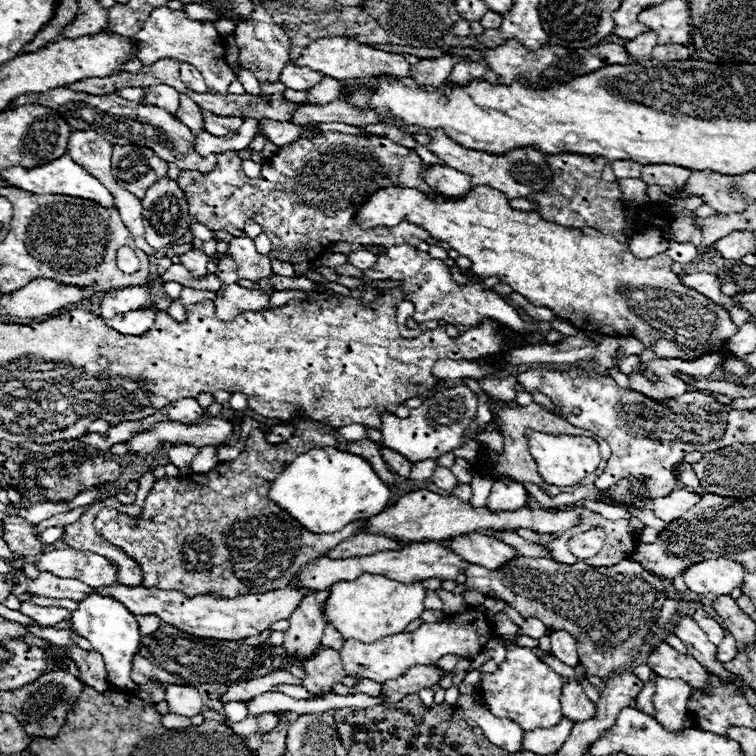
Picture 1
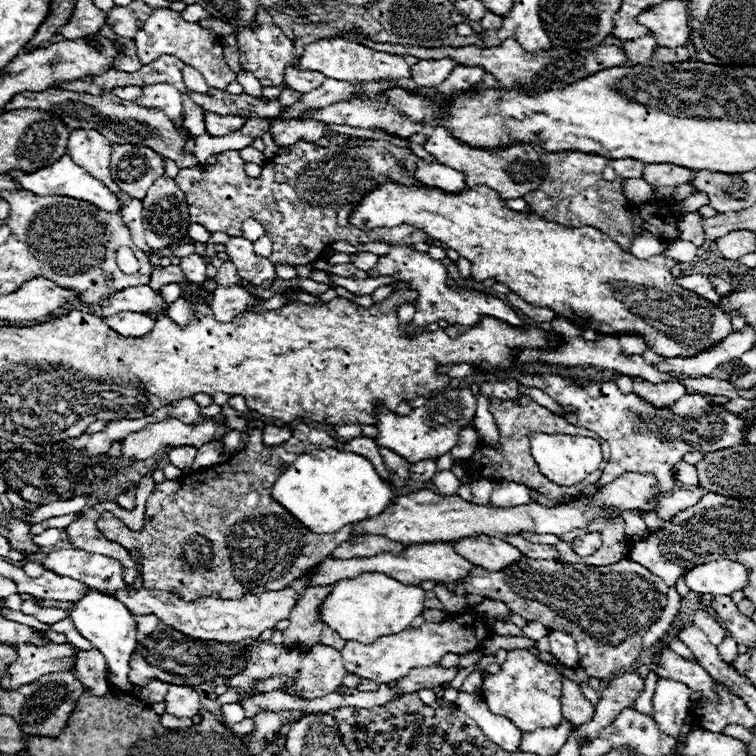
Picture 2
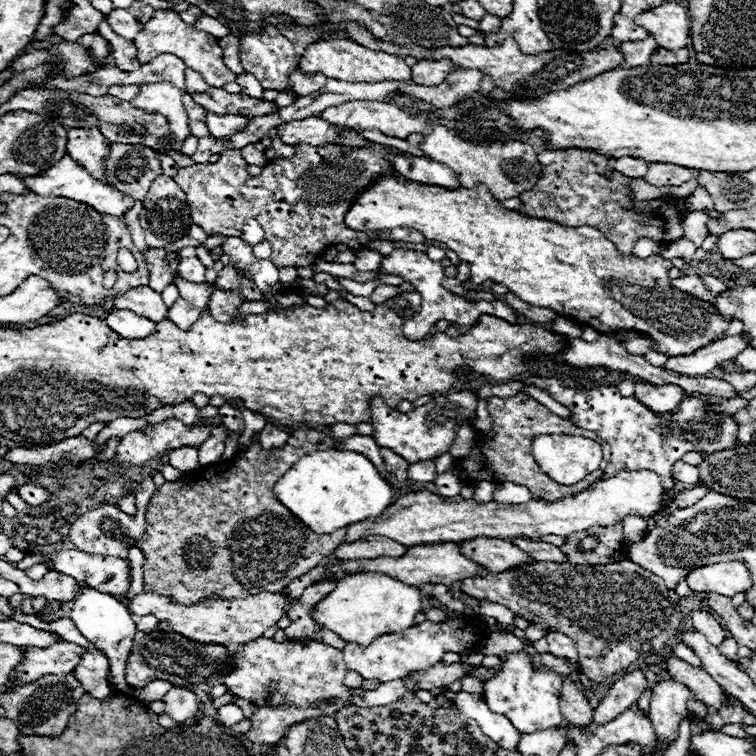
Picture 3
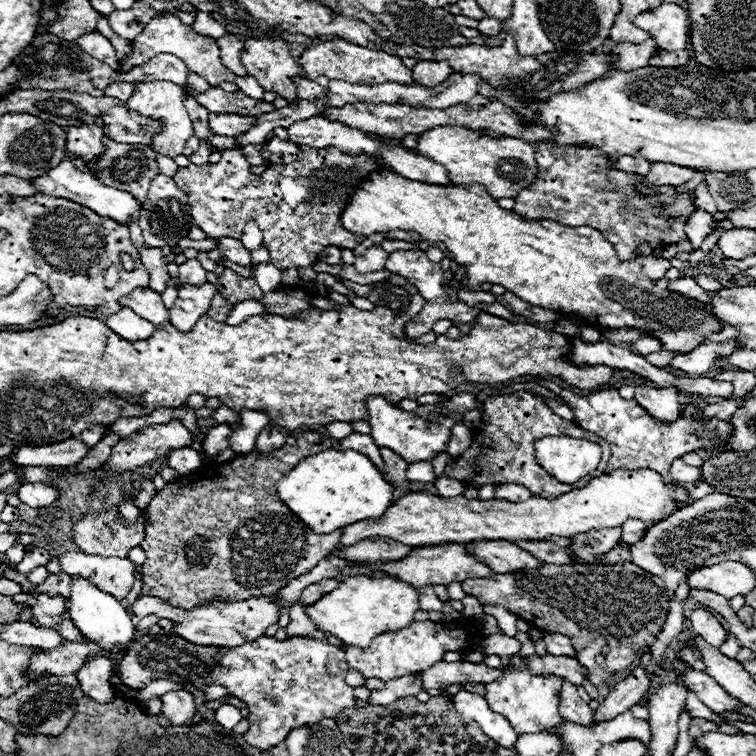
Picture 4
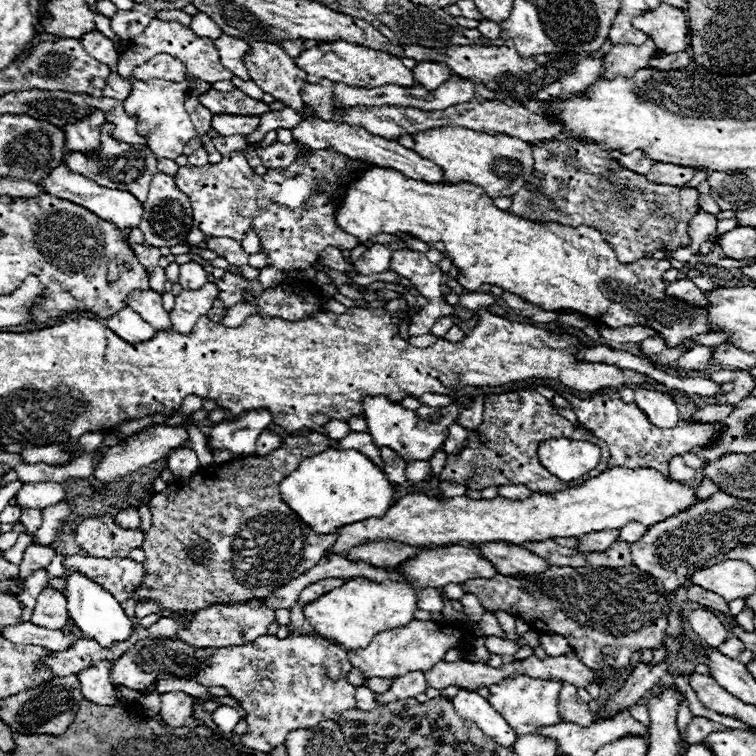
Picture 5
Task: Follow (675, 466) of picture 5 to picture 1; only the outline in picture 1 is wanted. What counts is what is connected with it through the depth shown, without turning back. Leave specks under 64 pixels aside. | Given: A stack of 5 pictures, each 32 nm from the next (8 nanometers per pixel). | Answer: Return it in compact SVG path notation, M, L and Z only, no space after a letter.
M678 464L678 480L680 480L682 484L686 484L692 492L698 492L698 494L702 494L702 496L704 496L704 490L702 490L702 486L700 486L698 478L694 476L694 472L692 472L692 466L690 466L690 464Z

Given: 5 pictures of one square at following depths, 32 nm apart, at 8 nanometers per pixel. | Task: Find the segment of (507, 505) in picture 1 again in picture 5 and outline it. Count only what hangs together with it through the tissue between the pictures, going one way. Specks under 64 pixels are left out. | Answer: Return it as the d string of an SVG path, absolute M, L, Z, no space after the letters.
M508 484L508 486L498 488L498 496L508 498L508 500L526 500L532 496L532 492L524 484Z

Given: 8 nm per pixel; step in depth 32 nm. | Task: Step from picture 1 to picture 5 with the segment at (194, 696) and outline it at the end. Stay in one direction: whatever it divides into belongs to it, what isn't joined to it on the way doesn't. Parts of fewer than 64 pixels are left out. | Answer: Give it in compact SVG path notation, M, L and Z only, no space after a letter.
M166 692L162 694L160 716L170 726L186 726L194 714L192 696L186 692Z

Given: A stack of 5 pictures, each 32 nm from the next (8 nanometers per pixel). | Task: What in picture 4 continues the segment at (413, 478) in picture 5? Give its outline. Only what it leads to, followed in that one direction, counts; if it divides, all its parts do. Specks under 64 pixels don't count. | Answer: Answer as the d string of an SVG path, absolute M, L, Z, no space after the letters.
M422 460L422 462L410 464L408 480L412 480L412 482L434 482L436 474L434 474L432 462L430 460Z

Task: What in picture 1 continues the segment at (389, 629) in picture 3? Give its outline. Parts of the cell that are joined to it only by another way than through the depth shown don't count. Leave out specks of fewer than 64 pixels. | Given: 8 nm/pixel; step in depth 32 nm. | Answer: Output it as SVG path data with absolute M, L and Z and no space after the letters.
M362 574L356 580L350 582L344 580L330 586L324 618L332 622L334 628L338 628L344 640L354 638L370 644L374 640L380 640L382 636L402 632L406 624L420 618L420 614L424 612L424 598L426 598L426 588L422 582L402 584L384 576Z

